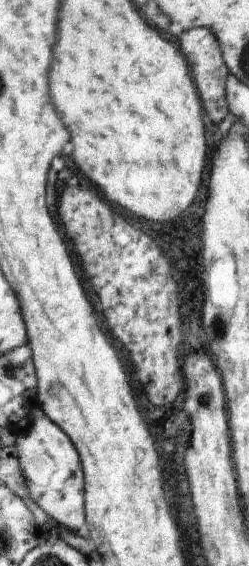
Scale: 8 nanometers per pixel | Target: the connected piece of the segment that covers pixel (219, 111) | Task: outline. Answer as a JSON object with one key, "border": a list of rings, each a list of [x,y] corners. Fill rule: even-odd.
{"border":[[[196,27],[188,29],[179,35],[180,50],[186,57],[188,66],[193,74],[194,82],[198,87],[200,93],[200,99],[202,99],[202,105],[208,113],[208,117],[214,122],[214,124],[221,123],[227,116],[230,116],[228,109],[228,101],[226,101],[226,78],[230,71],[224,64],[222,58],[221,46],[222,42],[218,40],[218,37],[213,35],[210,28]]]}

